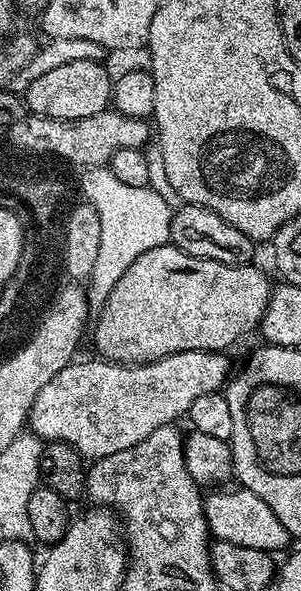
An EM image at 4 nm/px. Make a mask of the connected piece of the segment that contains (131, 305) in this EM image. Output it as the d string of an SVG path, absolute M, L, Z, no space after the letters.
M172 243L168 245L160 245L159 247L151 247L151 251L143 251L143 255L139 255L139 259L135 259L135 263L131 263L131 267L127 267L127 271L123 271L123 277L119 279L119 283L115 283L115 287L111 291L111 295L107 295L104 305L100 306L97 317L97 326L93 329L93 341L97 344L97 349L102 358L112 361L119 365L146 365L152 361L163 359L167 355L175 355L183 351L195 351L196 349L208 349L210 351L228 350L228 345L233 345L248 329L256 330L261 322L263 311L269 302L271 292L271 280L261 269L256 269L256 264L248 265L228 265L227 263L215 263L211 259L199 259L195 255L187 255L182 249L177 249Z

